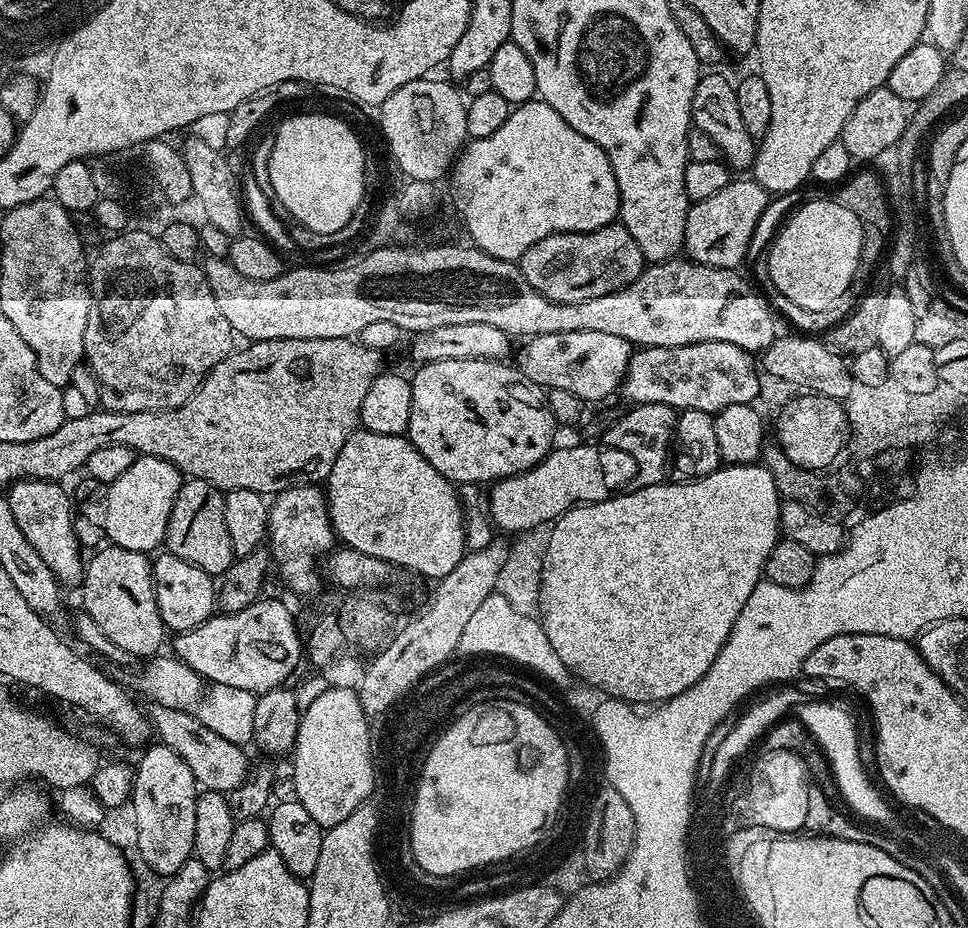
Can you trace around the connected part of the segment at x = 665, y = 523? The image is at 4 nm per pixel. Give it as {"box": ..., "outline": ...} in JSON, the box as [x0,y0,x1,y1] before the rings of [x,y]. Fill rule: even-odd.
{"box":[539,463,782,706],"outline":[[[763,463],[729,464],[722,466],[714,474],[701,480],[687,482],[665,482],[637,487],[636,492],[628,492],[625,496],[609,495],[607,500],[600,500],[596,504],[577,504],[569,512],[563,512],[551,525],[548,534],[548,543],[551,545],[548,552],[548,563],[545,564],[544,595],[542,610],[539,615],[541,626],[544,629],[550,646],[554,646],[554,654],[568,667],[569,673],[576,676],[587,687],[597,688],[605,697],[623,700],[633,706],[655,706],[663,701],[674,698],[706,670],[718,658],[718,650],[726,642],[742,606],[746,606],[746,598],[758,586],[764,576],[764,564],[770,558],[777,540],[781,539],[780,505],[782,497],[774,486],[774,478],[770,478],[768,469]]]}

